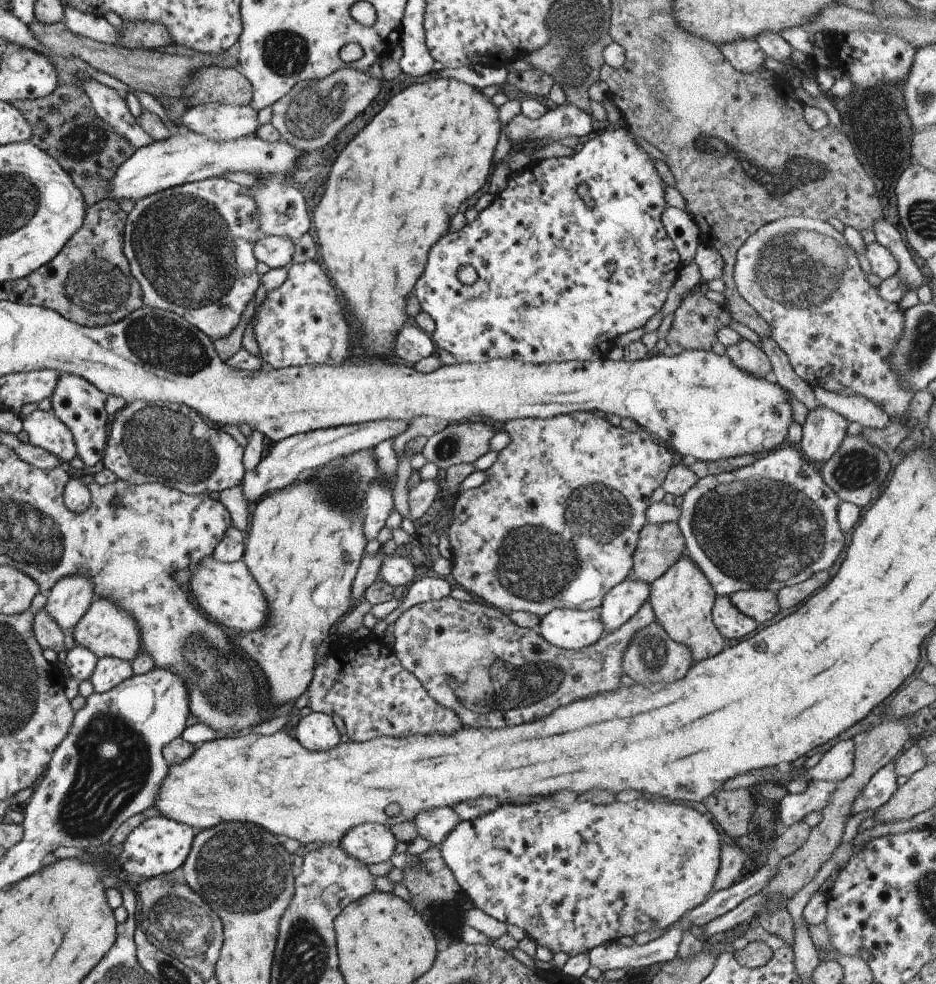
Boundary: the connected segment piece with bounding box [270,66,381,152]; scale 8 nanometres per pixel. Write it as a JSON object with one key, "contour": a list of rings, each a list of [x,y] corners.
{"contour":[[[347,66],[324,80],[303,80],[272,105],[270,123],[282,138],[304,152],[326,148],[326,144],[346,128],[378,96],[381,82],[370,71],[360,72]]]}

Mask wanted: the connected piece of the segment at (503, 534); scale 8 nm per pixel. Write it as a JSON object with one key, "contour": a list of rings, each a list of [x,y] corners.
{"contour":[[[574,411],[551,419],[507,420],[504,430],[510,436],[510,444],[507,444],[504,450],[499,450],[498,460],[486,471],[486,482],[478,488],[460,491],[450,503],[454,514],[454,522],[448,530],[453,563],[450,580],[454,586],[466,590],[480,602],[495,606],[507,614],[514,611],[526,611],[536,614],[541,619],[556,609],[576,608],[589,611],[598,608],[608,591],[631,575],[638,537],[644,525],[647,524],[646,511],[653,503],[651,498],[654,490],[664,484],[668,471],[673,467],[672,454],[668,452],[664,444],[658,442],[645,429],[627,432],[622,427],[612,425],[608,419],[594,414],[593,411]]]}

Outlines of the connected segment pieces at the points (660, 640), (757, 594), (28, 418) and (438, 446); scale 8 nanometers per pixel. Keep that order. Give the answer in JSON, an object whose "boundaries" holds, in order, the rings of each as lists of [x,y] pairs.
{"boundaries":[[[[656,621],[648,624],[646,628],[638,630],[632,636],[632,640],[630,640],[630,644],[624,652],[624,658],[622,658],[624,674],[627,674],[642,686],[650,686],[650,684],[656,684],[656,682],[668,684],[668,682],[674,682],[674,680],[682,680],[682,676],[688,674],[691,664],[692,652],[690,652],[690,648],[672,640]]],[[[742,589],[730,595],[730,602],[758,624],[772,620],[781,609],[778,594],[770,590]]],[[[36,409],[29,415],[17,412],[23,422],[23,430],[29,436],[30,444],[54,454],[63,462],[70,462],[78,456],[76,442],[68,426],[53,411]]],[[[482,419],[450,423],[444,430],[428,437],[428,441],[422,450],[427,462],[436,464],[440,470],[448,470],[451,466],[460,463],[476,462],[478,458],[490,451],[490,438],[496,434],[492,425],[487,425]]]]}

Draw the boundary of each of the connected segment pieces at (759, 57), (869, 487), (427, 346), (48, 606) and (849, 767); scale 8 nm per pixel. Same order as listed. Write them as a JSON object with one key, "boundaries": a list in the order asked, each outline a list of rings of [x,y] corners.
{"boundaries":[[[[736,40],[728,44],[720,44],[720,50],[726,60],[742,74],[757,72],[760,66],[765,66],[765,52],[758,46],[756,40]]],[[[861,434],[856,436],[847,436],[844,442],[840,444],[840,448],[836,450],[836,454],[818,467],[822,480],[832,488],[839,496],[841,501],[850,501],[864,508],[870,504],[872,496],[880,490],[882,480],[886,482],[888,472],[890,472],[890,460],[888,455],[880,448],[870,444]]],[[[416,324],[404,325],[400,334],[393,343],[394,359],[410,364],[416,364],[420,360],[434,354],[436,346],[431,335],[424,332]]],[[[64,576],[48,592],[44,610],[50,614],[50,618],[56,620],[62,630],[74,628],[95,601],[94,588],[98,585],[99,582],[90,580],[90,576]]],[[[853,739],[842,740],[834,744],[820,758],[816,766],[808,769],[805,776],[808,780],[843,781],[854,772],[855,754],[856,746],[854,746]]]]}

